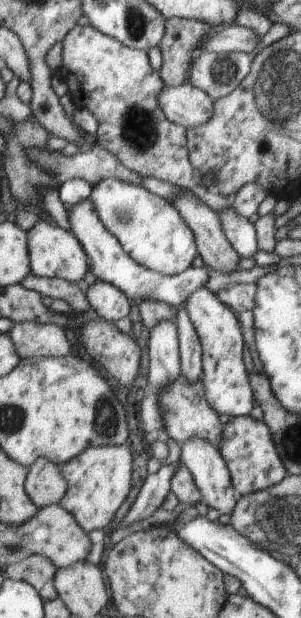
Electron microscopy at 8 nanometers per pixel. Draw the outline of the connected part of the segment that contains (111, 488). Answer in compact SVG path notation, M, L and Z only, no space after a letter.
M126 445L89 447L61 467L66 481L66 494L58 505L70 512L87 532L103 531L129 491L131 455Z

